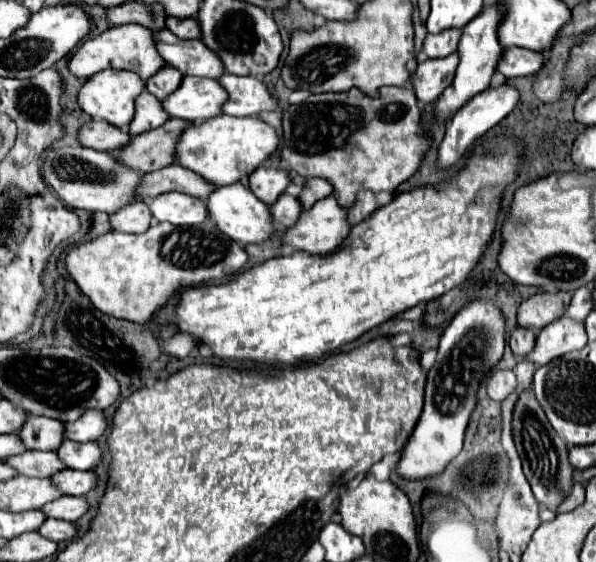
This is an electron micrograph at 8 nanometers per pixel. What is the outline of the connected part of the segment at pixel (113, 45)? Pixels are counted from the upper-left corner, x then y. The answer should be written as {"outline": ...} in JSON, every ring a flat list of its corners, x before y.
{"outline":[[143,25,111,27,97,37,83,41,77,47,77,51,71,55,71,59,67,61,67,69,81,81,87,81,93,73,103,71,103,69,127,69,127,71,137,73,145,81,157,69,161,69,161,65,165,65,165,61,159,57,157,49,153,49,153,47,155,45,153,45,153,39,151,39,151,31,145,29]]}

